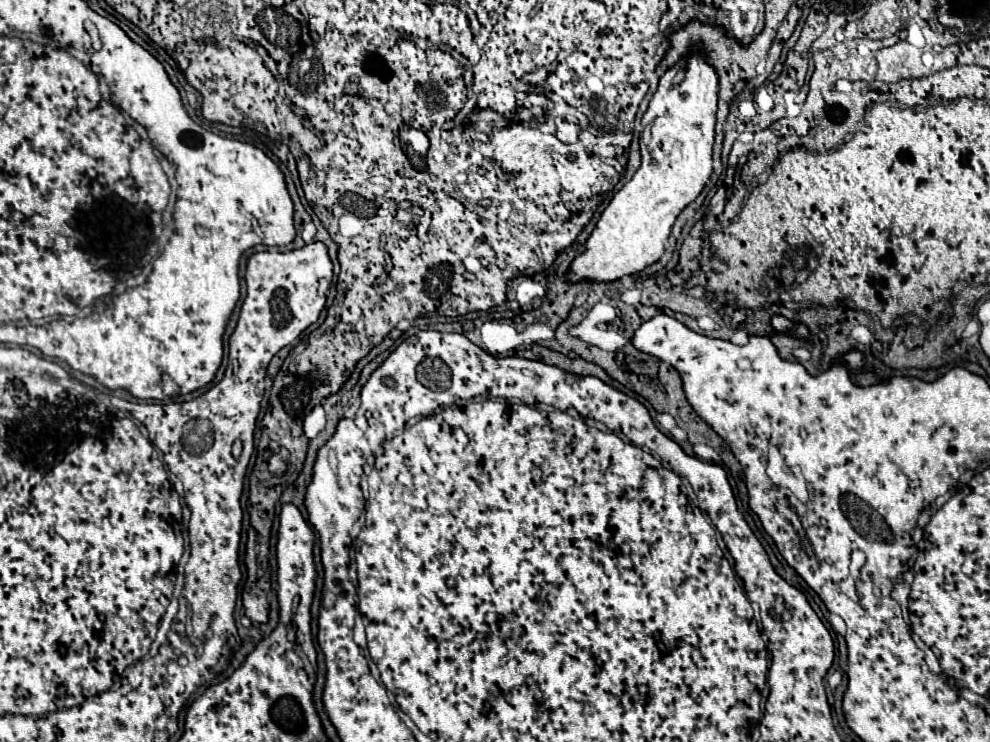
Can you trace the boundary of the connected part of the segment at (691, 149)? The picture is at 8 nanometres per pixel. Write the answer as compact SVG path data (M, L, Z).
M691 52L685 58L685 64L681 68L679 78L679 64L667 70L661 80L659 88L641 120L641 166L635 172L635 176L619 190L615 192L613 200L601 214L595 230L585 242L585 252L575 256L571 266L565 272L565 282L577 284L577 282L615 282L623 276L637 274L643 268L655 264L663 252L665 242L671 234L671 226L677 220L679 212L693 202L699 192L705 188L707 180L713 172L713 140L715 140L715 122L717 122L717 74L715 70L705 62L703 52Z

